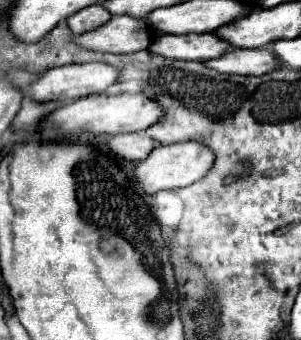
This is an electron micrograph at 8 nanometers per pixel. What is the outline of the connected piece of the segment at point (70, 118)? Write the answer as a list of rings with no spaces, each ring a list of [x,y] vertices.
[[[117,94],[117,96],[87,96],[87,98],[79,98],[71,104],[65,104],[61,108],[57,108],[55,112],[47,114],[41,120],[41,138],[43,140],[71,140],[77,138],[79,134],[87,132],[87,134],[123,134],[123,132],[137,132],[137,130],[145,130],[147,126],[151,126],[151,122],[159,120],[159,114],[163,114],[163,110],[159,110],[159,106],[155,106],[155,102],[151,102],[145,94]]]

